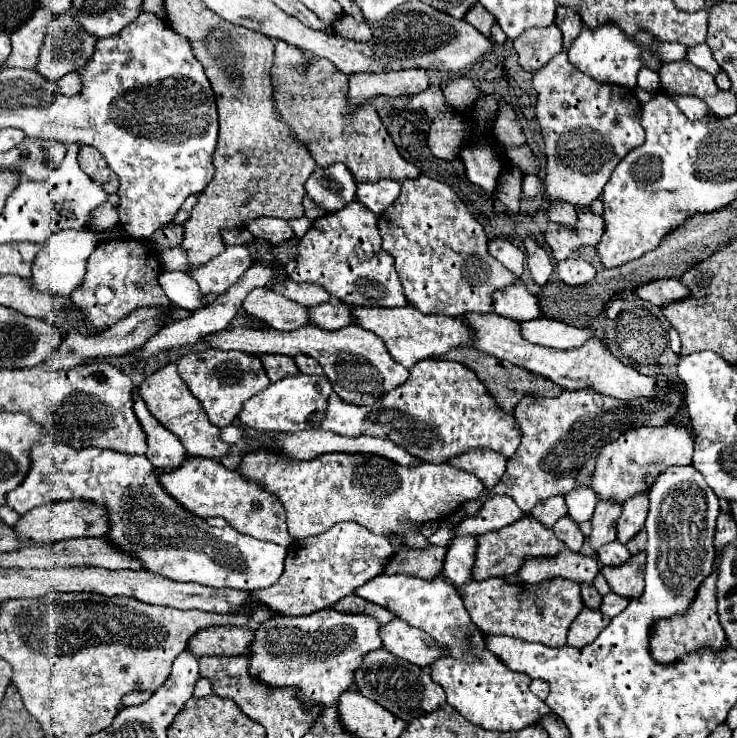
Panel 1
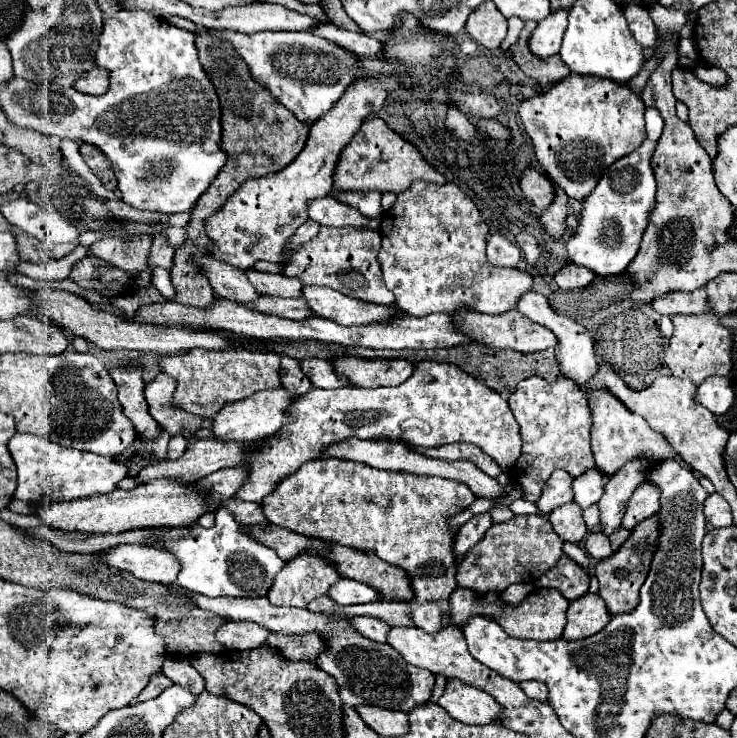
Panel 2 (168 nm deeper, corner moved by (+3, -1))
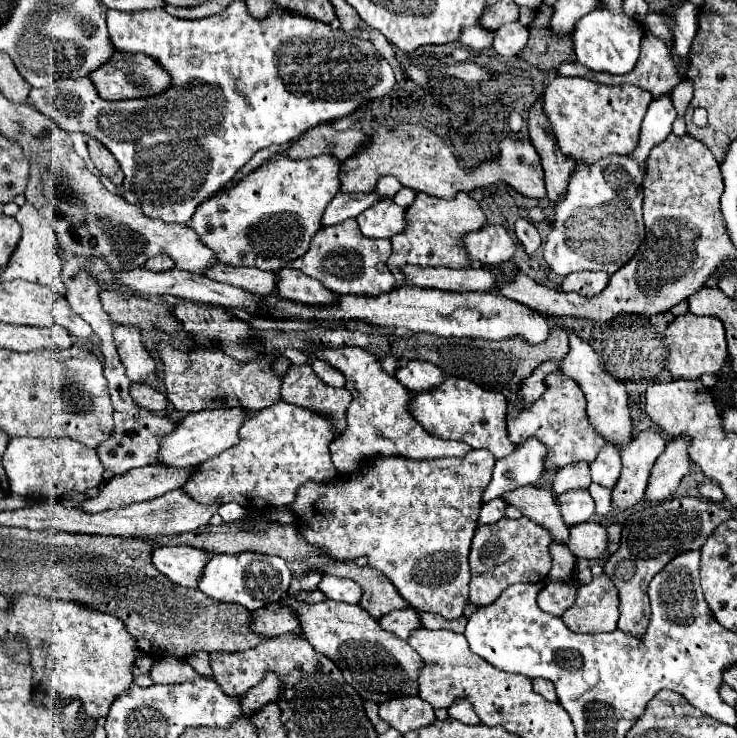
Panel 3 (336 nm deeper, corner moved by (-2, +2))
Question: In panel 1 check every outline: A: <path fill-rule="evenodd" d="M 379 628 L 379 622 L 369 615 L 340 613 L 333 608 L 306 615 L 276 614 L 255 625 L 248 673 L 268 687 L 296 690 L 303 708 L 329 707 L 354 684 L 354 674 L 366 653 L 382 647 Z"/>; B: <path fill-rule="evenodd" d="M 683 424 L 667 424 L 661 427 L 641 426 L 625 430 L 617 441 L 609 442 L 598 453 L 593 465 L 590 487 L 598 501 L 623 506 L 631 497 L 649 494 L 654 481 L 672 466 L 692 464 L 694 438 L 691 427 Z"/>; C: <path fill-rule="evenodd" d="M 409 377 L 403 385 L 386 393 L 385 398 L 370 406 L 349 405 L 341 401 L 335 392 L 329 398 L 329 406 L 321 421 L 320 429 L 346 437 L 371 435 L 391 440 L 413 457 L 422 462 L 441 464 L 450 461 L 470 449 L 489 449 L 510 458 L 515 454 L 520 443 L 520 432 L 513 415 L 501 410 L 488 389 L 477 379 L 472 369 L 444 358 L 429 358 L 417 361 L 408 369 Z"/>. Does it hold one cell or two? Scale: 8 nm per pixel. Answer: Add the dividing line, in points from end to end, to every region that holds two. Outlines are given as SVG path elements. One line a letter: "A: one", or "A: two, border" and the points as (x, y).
A: one
B: one
C: one

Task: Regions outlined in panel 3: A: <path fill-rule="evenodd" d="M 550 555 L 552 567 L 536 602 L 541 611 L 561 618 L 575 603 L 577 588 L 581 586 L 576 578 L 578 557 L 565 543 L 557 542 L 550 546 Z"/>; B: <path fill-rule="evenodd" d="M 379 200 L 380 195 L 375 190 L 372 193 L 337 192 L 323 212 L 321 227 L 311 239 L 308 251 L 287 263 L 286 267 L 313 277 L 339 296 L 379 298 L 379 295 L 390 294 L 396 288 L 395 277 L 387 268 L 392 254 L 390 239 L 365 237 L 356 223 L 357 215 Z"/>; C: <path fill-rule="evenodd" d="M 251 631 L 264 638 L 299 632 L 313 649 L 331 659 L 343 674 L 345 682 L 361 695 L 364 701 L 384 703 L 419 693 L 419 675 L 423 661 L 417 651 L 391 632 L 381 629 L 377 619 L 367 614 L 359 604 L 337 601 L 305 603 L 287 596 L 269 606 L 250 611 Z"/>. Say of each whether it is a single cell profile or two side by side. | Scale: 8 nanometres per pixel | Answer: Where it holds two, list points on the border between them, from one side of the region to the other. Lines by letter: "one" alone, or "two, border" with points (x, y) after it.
A: two, border (546, 581), (571, 584), (576, 588)
B: two, border (355, 218), (345, 218), (336, 224), (321, 227)
C: two, border (277, 602), (284, 604), (298, 620), (299, 631)

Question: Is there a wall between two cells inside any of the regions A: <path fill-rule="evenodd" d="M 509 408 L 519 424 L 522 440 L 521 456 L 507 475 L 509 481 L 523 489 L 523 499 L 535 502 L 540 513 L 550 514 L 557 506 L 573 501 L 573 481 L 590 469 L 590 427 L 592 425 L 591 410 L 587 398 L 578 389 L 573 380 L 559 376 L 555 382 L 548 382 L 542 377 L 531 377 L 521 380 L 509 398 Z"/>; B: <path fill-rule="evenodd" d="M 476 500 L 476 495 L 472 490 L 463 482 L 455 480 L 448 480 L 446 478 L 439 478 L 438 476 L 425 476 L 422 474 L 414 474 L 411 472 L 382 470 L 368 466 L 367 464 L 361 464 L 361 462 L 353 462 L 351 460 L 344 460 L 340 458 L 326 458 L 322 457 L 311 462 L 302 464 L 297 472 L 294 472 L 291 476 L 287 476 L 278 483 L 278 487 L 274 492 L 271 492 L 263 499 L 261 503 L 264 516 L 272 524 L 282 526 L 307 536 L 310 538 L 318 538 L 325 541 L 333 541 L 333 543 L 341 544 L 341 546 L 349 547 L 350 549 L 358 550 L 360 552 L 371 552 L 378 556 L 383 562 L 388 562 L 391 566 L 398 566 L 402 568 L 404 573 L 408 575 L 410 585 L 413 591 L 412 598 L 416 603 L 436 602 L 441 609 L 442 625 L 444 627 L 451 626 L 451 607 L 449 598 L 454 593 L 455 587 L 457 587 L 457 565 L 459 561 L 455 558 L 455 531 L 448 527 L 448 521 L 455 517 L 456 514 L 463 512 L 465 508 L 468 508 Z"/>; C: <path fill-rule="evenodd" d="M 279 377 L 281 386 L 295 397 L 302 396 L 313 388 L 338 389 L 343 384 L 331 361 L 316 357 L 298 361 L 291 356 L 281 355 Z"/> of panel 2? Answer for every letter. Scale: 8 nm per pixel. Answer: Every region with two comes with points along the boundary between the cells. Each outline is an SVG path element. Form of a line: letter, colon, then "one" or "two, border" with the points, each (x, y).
A: two, border (574, 479), (563, 468), (556, 469), (543, 483), (539, 497), (535, 502)
B: one
C: two, border (300, 361), (299, 368), (313, 387)

